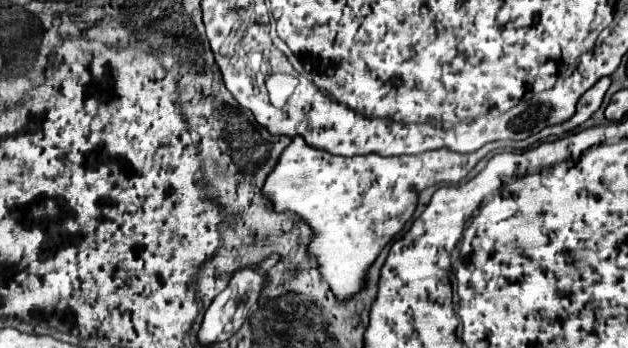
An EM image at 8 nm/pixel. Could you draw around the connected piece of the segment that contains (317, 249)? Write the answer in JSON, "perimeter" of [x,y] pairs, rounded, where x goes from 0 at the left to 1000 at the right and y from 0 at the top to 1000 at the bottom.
{"perimeter":[[[863,385],[828,408],[780,408],[748,443],[701,425],[666,448],[583,443],[545,454],[497,425],[484,397],[468,391],[427,500],[417,557],[433,580],[436,609],[468,609],[494,649],[497,684],[490,730],[503,747],[510,799],[535,845],[538,868],[554,868],[570,839],[583,833],[589,753],[602,741],[605,718],[656,626],[672,546],[691,532],[729,529],[777,437],[790,425],[831,431],[854,402],[866,402]]]}

